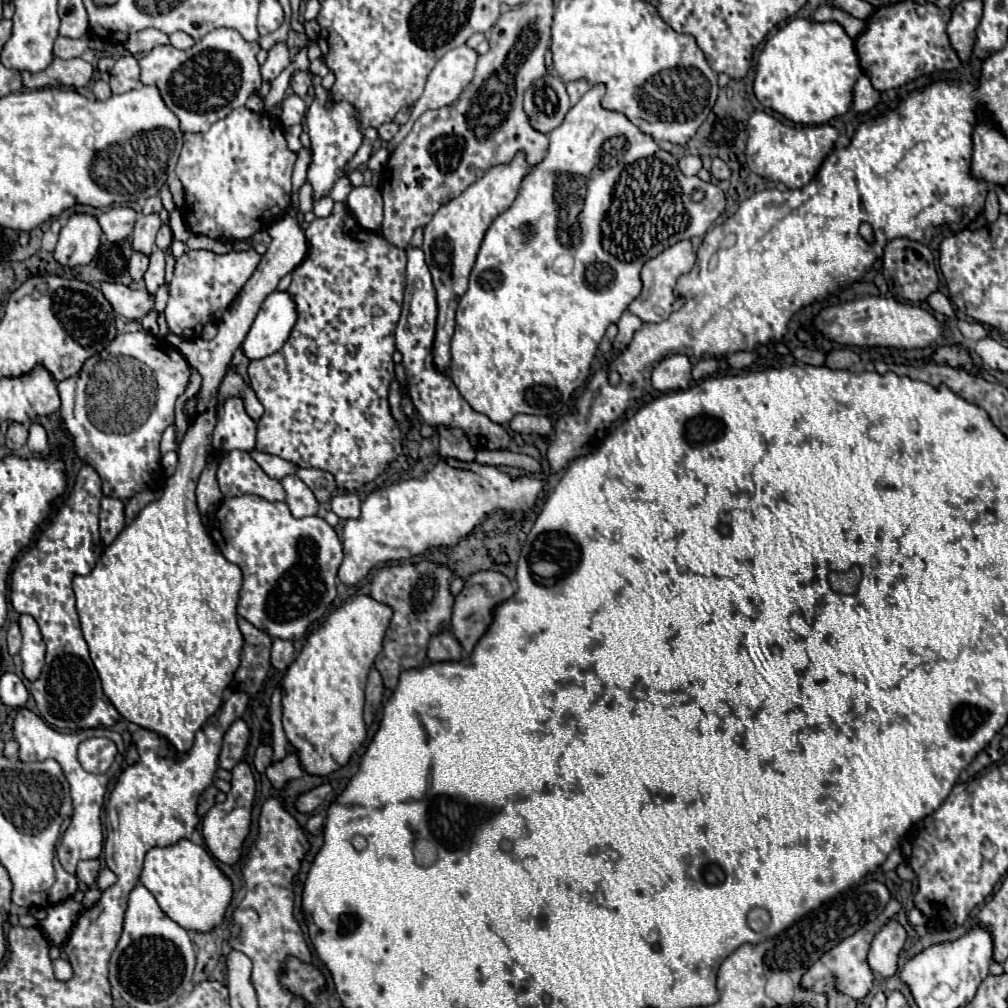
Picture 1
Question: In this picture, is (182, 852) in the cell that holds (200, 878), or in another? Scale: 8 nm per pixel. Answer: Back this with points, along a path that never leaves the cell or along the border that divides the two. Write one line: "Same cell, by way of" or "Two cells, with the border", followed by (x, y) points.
Same cell, by way of (199, 878), (191, 859)

